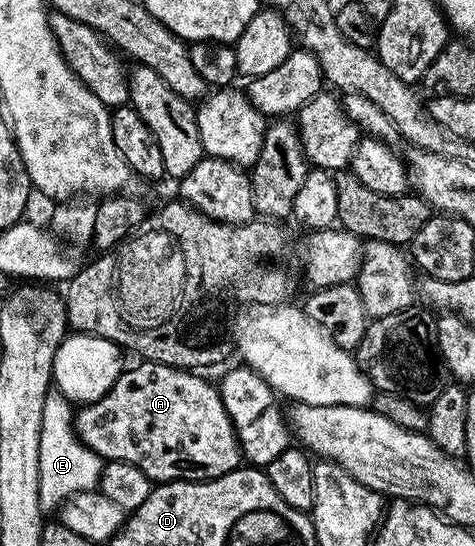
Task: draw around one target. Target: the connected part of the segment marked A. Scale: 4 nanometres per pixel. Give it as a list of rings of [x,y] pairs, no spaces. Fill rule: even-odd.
[[[148,361],[138,362],[138,367],[122,370],[121,375],[115,381],[115,385],[111,385],[111,389],[103,397],[99,397],[94,403],[84,404],[76,412],[75,415],[75,430],[82,441],[88,445],[89,448],[100,455],[102,460],[112,461],[118,459],[124,463],[135,465],[139,469],[143,469],[143,473],[150,481],[157,483],[176,483],[178,481],[204,481],[207,479],[218,479],[220,475],[226,475],[232,471],[237,470],[242,466],[243,456],[241,454],[241,445],[237,441],[237,434],[233,428],[231,417],[227,413],[227,409],[221,400],[220,390],[216,386],[213,387],[205,379],[200,379],[200,374],[194,373],[189,369],[182,369],[179,367],[168,367],[162,363],[151,363]]]

